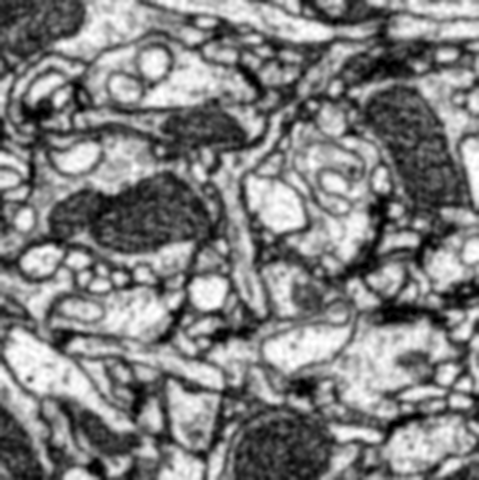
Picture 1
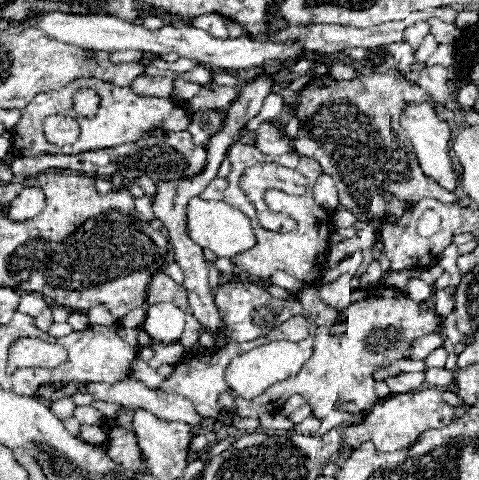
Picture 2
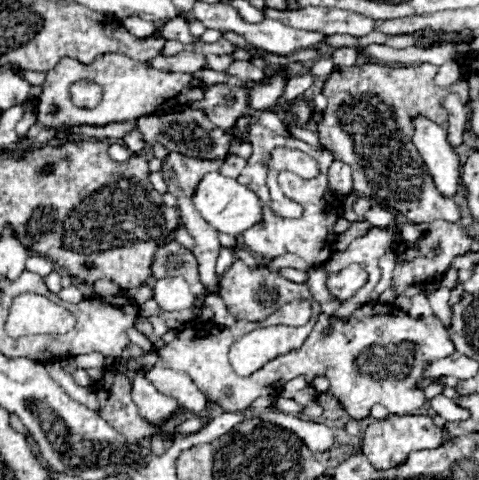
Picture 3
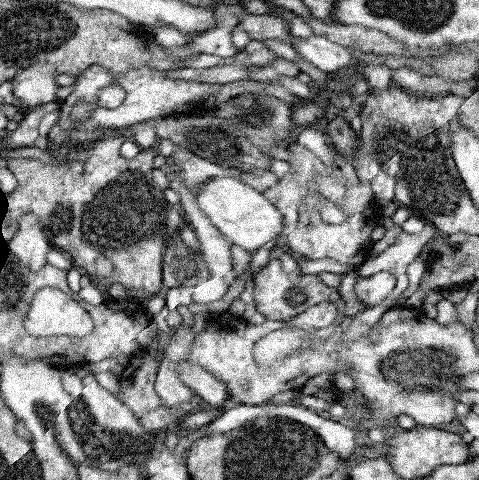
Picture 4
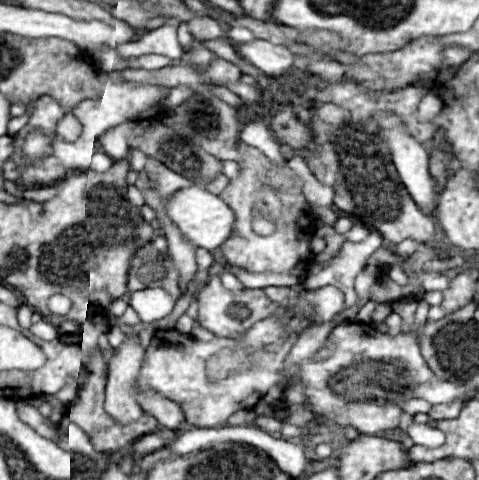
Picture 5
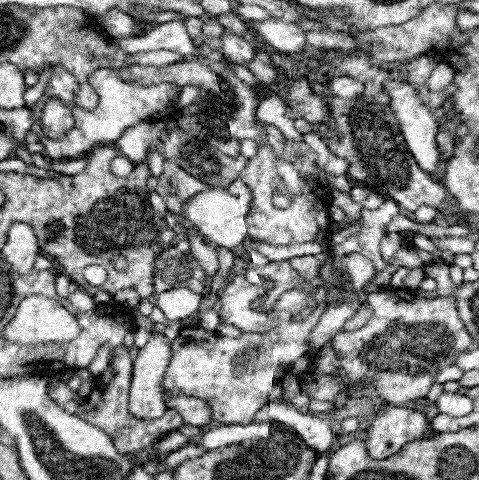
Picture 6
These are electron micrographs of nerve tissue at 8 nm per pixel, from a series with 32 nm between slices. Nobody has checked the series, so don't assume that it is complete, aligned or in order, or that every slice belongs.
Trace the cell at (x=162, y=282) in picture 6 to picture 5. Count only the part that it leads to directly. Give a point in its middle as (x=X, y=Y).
(x=150, y=270)

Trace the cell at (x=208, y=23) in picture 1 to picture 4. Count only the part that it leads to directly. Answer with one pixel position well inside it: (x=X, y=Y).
(x=168, y=38)

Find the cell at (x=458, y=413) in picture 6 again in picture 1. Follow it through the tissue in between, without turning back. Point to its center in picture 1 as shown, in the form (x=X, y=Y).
(x=461, y=403)

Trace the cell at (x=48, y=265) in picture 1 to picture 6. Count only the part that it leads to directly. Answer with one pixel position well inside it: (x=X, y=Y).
(x=22, y=247)

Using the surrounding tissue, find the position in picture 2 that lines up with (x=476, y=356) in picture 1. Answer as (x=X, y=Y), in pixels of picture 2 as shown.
(x=444, y=328)

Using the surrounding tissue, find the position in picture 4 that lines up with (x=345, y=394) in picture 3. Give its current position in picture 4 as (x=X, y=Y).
(x=369, y=398)

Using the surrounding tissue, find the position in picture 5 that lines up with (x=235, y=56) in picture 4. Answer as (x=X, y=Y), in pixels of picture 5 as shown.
(x=181, y=57)

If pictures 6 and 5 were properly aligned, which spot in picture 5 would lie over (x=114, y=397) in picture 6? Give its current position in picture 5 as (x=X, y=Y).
(x=90, y=395)

